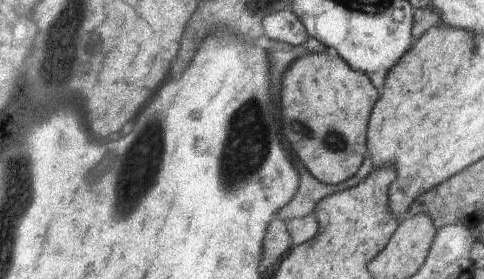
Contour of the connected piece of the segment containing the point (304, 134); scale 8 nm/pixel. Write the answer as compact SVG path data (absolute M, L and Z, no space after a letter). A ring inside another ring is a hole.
M328 51L326 53L305 54L304 56L297 58L294 62L291 62L288 65L288 68L284 71L281 80L284 80L284 82L281 82L282 96L280 96L280 100L282 100L282 128L284 128L284 136L286 136L286 140L290 142L292 150L294 150L294 140L296 140L296 154L294 154L294 160L297 161L298 164L304 165L304 168L308 170L314 178L317 178L324 184L339 185L341 182L348 180L357 172L362 161L366 156L368 156L367 124L369 123L371 110L380 96L380 92L372 85L369 75L362 71L353 69L338 53Z

